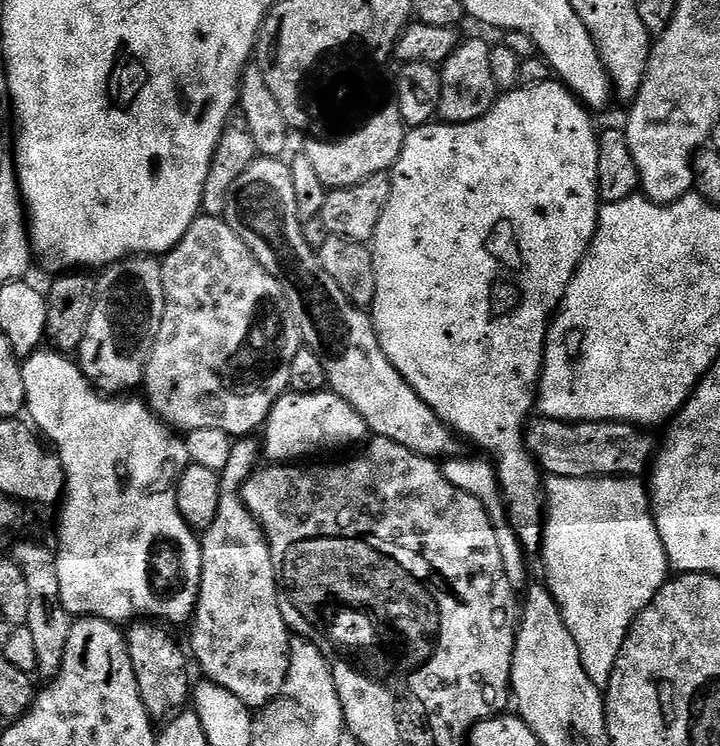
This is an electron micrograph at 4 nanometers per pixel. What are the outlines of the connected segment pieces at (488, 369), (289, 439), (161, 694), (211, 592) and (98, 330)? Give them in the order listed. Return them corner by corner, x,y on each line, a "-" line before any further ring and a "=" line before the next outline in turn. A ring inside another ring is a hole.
555,79
546,80
505,91
487,114
479,116
469,124
433,122
425,124
423,128
411,129
405,135
402,150
390,169
390,198
382,210
376,234
370,241
372,270
376,279
370,315
380,349
384,351
385,358
396,367
398,374
402,374
402,378
415,390
417,401
427,408
435,419
437,416
438,419
445,420
462,435
476,440
478,447
485,448
490,455
496,456
494,464
498,469
498,484
507,505
508,518
517,538
528,550
541,547
544,534
542,521
546,516
546,484
540,481
541,469
526,447
528,411
531,408
533,411
534,408
534,389
540,381
544,365
544,342
548,339
550,321
574,278
576,267
588,255
588,247
592,245
602,207
600,192
596,188
600,141
597,133
592,133
589,109
581,104
563,83
=
331,390
285,394
270,410
262,429
262,452
272,462
292,462
295,456
346,448
369,435
365,420
=
140,622
137,628
129,627
126,632
126,643
130,662
138,682
138,690
148,715
153,721
160,722
171,717
177,710
185,707
184,699
189,699
188,672
182,661
176,657
176,648
172,640
160,628
151,628
151,623
-
164,716
164,717
163,717
-
161,719
161,720
160,720
=
240,510
236,520
226,516
217,518
202,536
200,593
194,619
190,624
192,652
211,683
234,694
234,698
238,698
250,710
259,710
279,696
284,685
290,655
290,629
280,609
276,563
272,560
272,551
264,529
246,510
=
129,258
103,269
104,277
99,277
86,334
78,349
80,370
93,389
104,394
124,394
127,388
139,389
143,385
154,325
164,308
160,266
156,258

